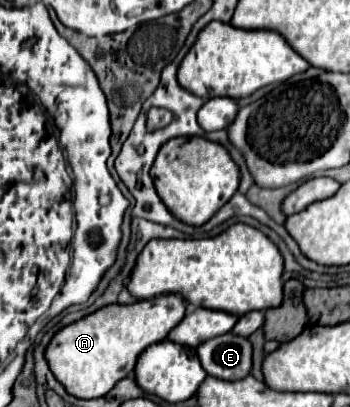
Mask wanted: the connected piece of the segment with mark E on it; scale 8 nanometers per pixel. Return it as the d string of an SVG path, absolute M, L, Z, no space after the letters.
M225 333L201 343L195 351L207 375L227 381L237 381L249 375L251 345L245 337Z

